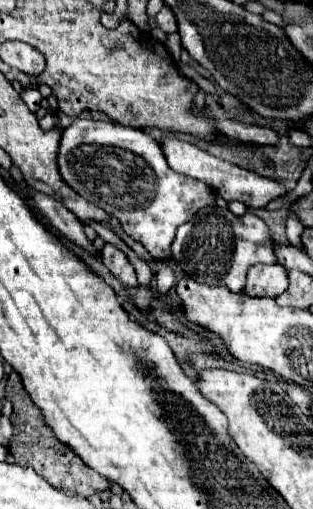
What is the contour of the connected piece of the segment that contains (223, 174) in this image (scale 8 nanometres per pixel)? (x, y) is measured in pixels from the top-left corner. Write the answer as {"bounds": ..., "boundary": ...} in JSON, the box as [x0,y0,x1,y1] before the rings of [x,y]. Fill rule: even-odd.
{"bounds":[160,137,288,209],"boundary":[[[164,137],[160,143],[162,143],[164,155],[168,159],[168,165],[176,173],[184,173],[184,175],[190,175],[194,179],[206,181],[214,189],[214,193],[218,193],[228,203],[230,201],[240,201],[240,203],[244,203],[250,209],[258,209],[258,207],[266,207],[272,199],[284,197],[288,193],[284,183],[268,179],[268,177],[262,177],[262,175],[252,173],[252,171],[246,171],[246,169],[242,169],[238,165],[232,165],[230,161],[218,159],[218,157],[198,149],[196,145],[192,145],[188,141],[182,141],[182,139],[176,139],[176,137]]]}

